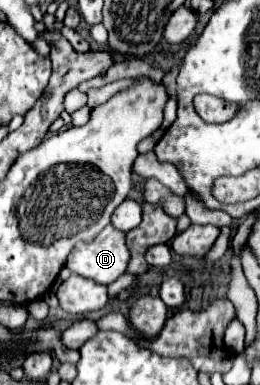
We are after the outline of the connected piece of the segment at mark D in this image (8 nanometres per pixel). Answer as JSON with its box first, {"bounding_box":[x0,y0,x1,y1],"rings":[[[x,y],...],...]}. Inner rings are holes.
{"bounding_box":[66,225,130,285],"rings":[[[108,225],[92,243],[78,243],[68,255],[66,267],[76,275],[110,285],[126,271],[128,261],[130,251],[126,245],[126,233]]]}

